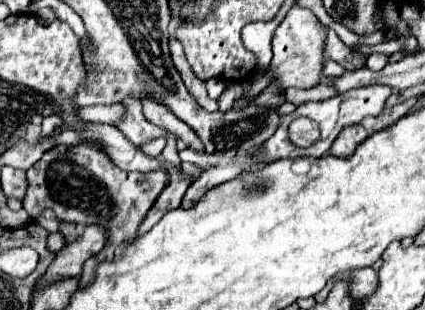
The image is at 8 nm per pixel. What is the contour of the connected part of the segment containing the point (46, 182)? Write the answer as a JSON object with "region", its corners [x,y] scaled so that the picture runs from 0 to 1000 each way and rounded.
{"region":[[[132,471],[132,516],[94,516],[89,581],[71,581],[52,665],[71,703],[85,703],[104,671],[118,671],[141,710],[198,729],[226,723],[245,735],[254,755],[249,787],[212,839],[216,852],[231,852],[259,839],[268,806],[320,755],[325,729],[344,703],[344,684],[358,671],[391,594],[395,561],[381,548],[278,548],[259,510],[249,510],[249,497],[231,497],[231,471],[179,471],[174,484],[160,484],[160,471]]]}

